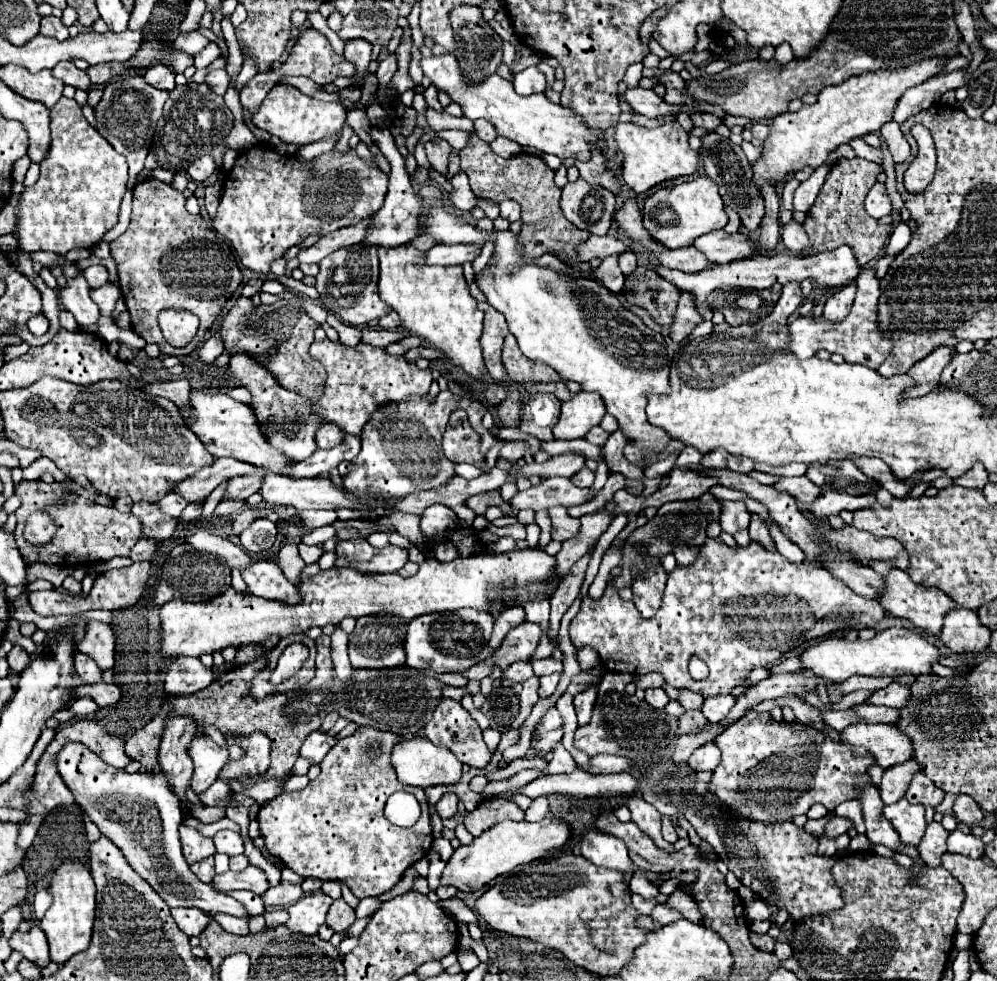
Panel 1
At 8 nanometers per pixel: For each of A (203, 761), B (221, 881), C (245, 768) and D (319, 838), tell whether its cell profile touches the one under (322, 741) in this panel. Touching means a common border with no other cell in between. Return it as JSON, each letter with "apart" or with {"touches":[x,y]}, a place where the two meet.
{"A":"apart","B":"apart","C":"apart","D":{"touches":[328,751]}}

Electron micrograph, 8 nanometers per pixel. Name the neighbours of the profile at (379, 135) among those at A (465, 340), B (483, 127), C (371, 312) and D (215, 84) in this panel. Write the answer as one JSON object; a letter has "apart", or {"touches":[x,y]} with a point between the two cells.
{"A":{"touches":[391,247]},"B":"apart","C":{"touches":[371,243]},"D":"apart"}

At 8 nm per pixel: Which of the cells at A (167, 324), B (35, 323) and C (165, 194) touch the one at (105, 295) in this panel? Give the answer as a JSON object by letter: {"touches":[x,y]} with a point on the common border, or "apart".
{"A":"apart","B":"apart","C":{"touches":[120,290]}}

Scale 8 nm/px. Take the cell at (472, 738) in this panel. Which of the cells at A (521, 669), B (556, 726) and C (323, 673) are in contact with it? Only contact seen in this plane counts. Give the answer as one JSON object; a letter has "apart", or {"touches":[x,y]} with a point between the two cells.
{"A":"apart","B":"apart","C":{"touches":[432,715]}}

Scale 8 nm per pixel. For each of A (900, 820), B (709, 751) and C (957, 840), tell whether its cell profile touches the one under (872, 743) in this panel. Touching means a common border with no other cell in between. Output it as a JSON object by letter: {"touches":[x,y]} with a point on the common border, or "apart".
{"A":"apart","B":"apart","C":"apart"}

